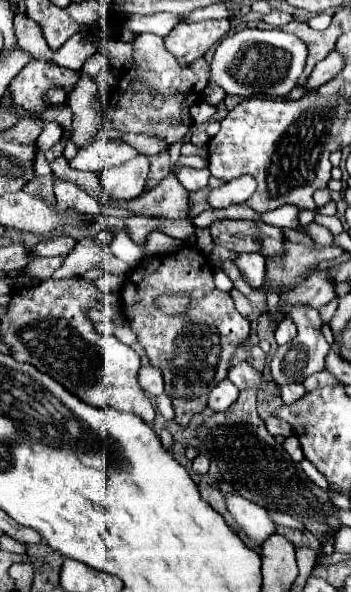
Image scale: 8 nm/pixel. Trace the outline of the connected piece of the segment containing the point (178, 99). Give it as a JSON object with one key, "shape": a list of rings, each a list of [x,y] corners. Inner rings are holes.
{"shape":[[[137,34],[133,48],[137,66],[123,72],[113,102],[105,110],[111,118],[111,128],[119,134],[159,134],[169,144],[175,144],[191,130],[193,120],[189,106],[203,96],[203,88],[207,86],[207,62],[205,58],[197,58],[187,66],[179,64],[173,54],[167,52],[163,38],[155,34]]]}

